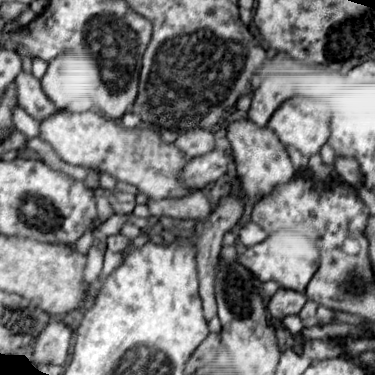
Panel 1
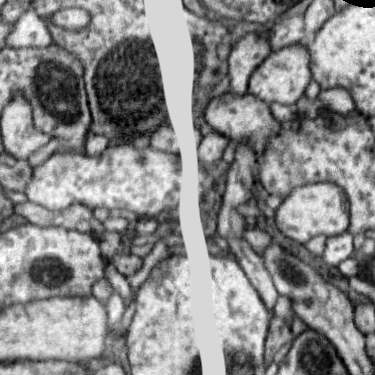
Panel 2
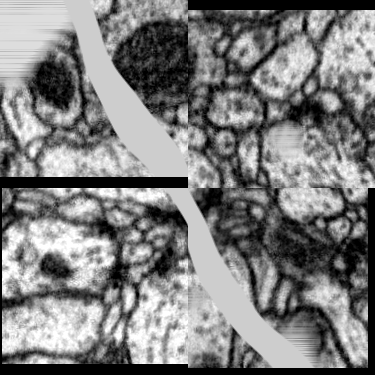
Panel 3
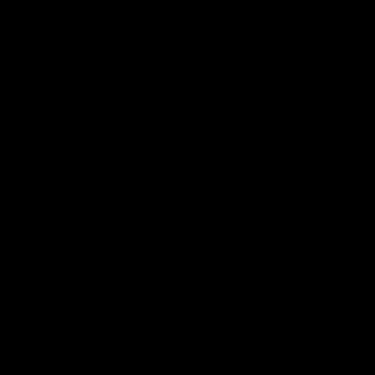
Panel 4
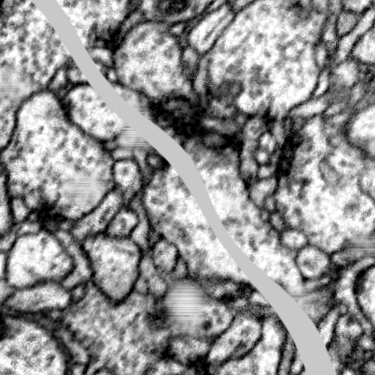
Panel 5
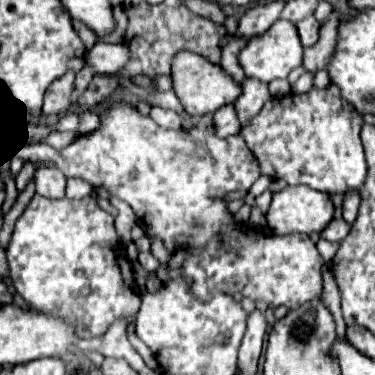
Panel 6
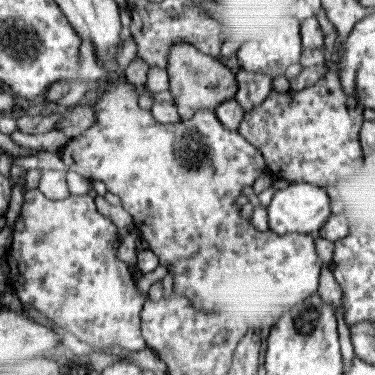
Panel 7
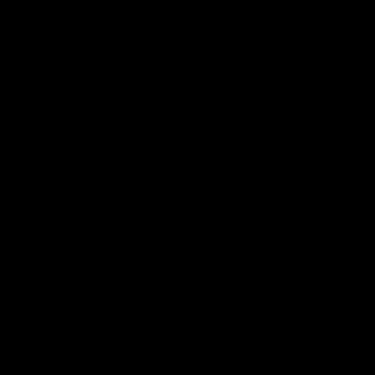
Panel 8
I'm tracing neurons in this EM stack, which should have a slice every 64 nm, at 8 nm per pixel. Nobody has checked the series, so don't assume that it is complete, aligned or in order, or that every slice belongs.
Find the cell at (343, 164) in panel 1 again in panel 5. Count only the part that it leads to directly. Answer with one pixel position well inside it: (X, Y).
(20, 211)

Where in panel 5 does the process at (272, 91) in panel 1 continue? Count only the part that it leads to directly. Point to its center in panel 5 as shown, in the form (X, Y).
(47, 294)

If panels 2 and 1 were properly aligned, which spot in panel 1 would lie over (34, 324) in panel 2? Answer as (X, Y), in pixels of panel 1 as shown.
(10, 256)

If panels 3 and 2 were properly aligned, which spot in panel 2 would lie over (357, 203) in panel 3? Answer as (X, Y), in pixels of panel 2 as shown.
(364, 217)

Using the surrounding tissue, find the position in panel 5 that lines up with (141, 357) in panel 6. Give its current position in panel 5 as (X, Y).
(324, 62)

